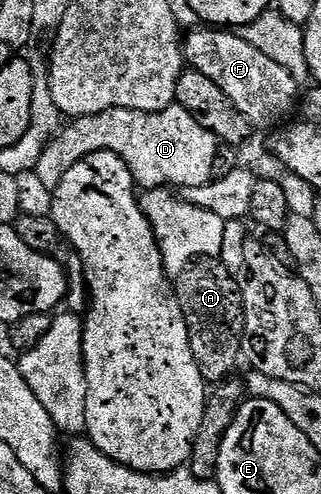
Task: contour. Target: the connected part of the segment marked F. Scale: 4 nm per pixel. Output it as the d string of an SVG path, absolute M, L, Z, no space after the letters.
M192 28L183 35L182 49L185 63L202 72L202 76L214 80L214 84L226 92L234 108L238 108L257 131L267 132L271 126L279 127L279 122L292 109L292 113L297 109L302 94L301 83L296 82L282 64L274 64L270 56L258 52L254 44L246 44L239 33L224 28Z

